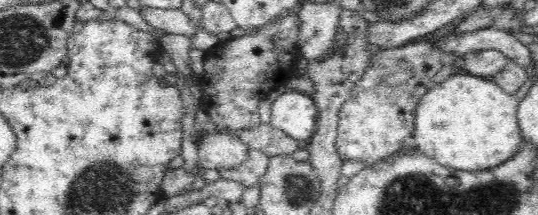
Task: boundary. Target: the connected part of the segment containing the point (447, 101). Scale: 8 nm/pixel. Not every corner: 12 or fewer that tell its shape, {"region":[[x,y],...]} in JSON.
{"region":[[466,73],[417,100],[411,141],[445,167],[521,149],[516,95]]}

